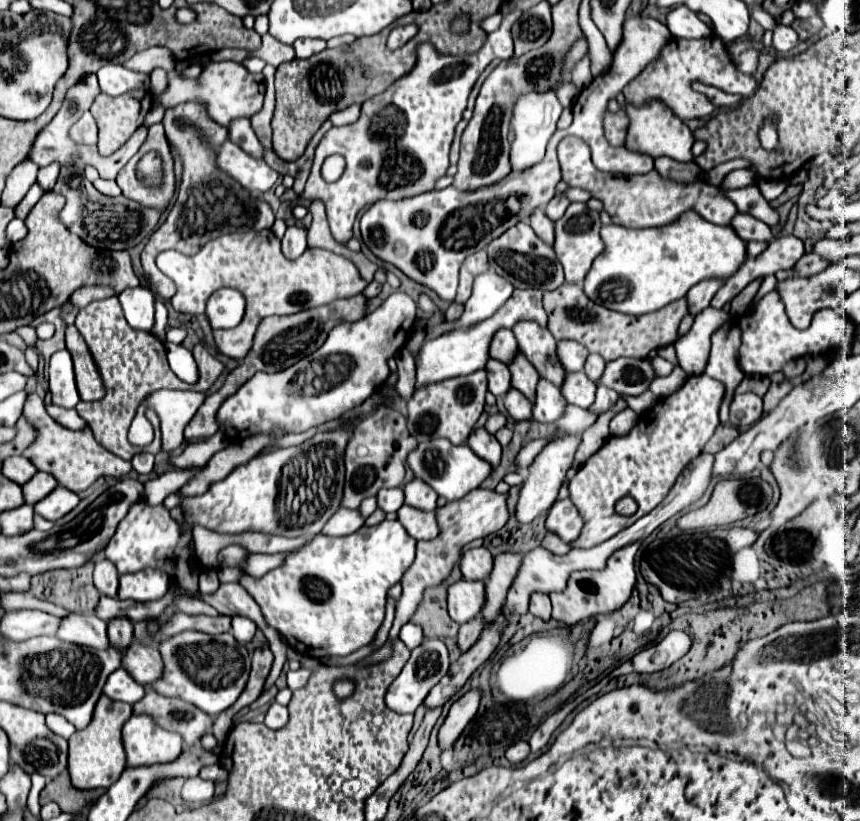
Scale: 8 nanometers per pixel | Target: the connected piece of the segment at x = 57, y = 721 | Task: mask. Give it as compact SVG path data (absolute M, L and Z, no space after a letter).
M46 715L46 725L50 731L54 731L56 735L64 737L64 739L70 739L76 731L76 727L72 727L64 717L60 715Z

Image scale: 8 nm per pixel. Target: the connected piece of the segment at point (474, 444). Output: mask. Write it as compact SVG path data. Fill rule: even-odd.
M476 429L470 437L468 437L468 447L486 463L490 463L492 471L498 469L500 459L502 459L502 447L496 441L494 435L486 433L484 429Z

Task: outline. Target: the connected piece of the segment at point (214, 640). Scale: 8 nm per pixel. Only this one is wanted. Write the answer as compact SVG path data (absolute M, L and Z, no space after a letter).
M184 631L164 639L160 643L160 653L164 659L164 677L150 687L162 695L186 699L212 717L232 707L248 683L250 661L244 661L244 653L248 651L230 633L206 635L198 631Z

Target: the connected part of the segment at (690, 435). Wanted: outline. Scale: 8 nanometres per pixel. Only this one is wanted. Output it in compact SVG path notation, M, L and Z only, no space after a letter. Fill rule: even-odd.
M704 373L692 375L676 393L660 399L650 411L642 413L628 435L606 439L568 485L570 499L584 519L584 529L572 547L594 547L606 541L664 501L680 473L702 453L704 445L720 425L718 409L722 397L724 385L720 381L710 379ZM626 495L636 499L638 511L632 517L618 517L614 503Z

